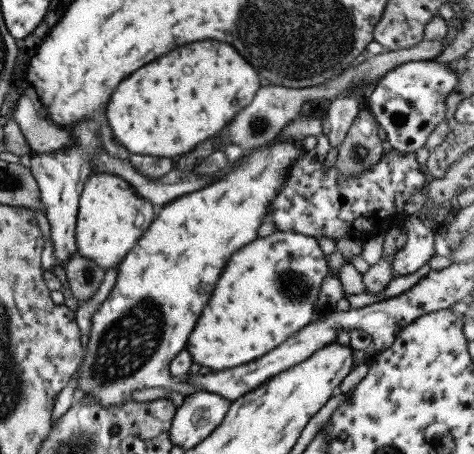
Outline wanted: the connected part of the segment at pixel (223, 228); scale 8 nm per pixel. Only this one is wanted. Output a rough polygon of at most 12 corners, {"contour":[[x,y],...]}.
{"contour":[[299,141],[156,209],[91,315],[76,395],[171,376]]}

